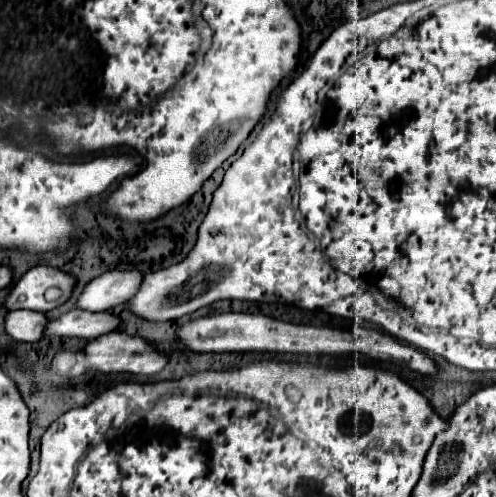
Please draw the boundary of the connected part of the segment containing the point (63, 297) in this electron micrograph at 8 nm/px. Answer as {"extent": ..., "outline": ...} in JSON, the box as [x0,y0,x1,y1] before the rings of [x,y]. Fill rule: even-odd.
{"extent":[4,266,74,312],"outline":[[[36,266],[28,270],[4,300],[6,310],[38,310],[48,312],[68,300],[74,278],[58,268]]]}

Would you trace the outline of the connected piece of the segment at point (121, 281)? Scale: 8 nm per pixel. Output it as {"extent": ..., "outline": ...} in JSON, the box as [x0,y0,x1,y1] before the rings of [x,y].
{"extent":[76,270,142,312],"outline":[[[120,270],[104,272],[102,276],[90,280],[84,286],[80,298],[76,300],[76,308],[88,312],[104,312],[120,304],[126,304],[130,296],[138,292],[140,282],[142,282],[140,272],[120,272]]]}

